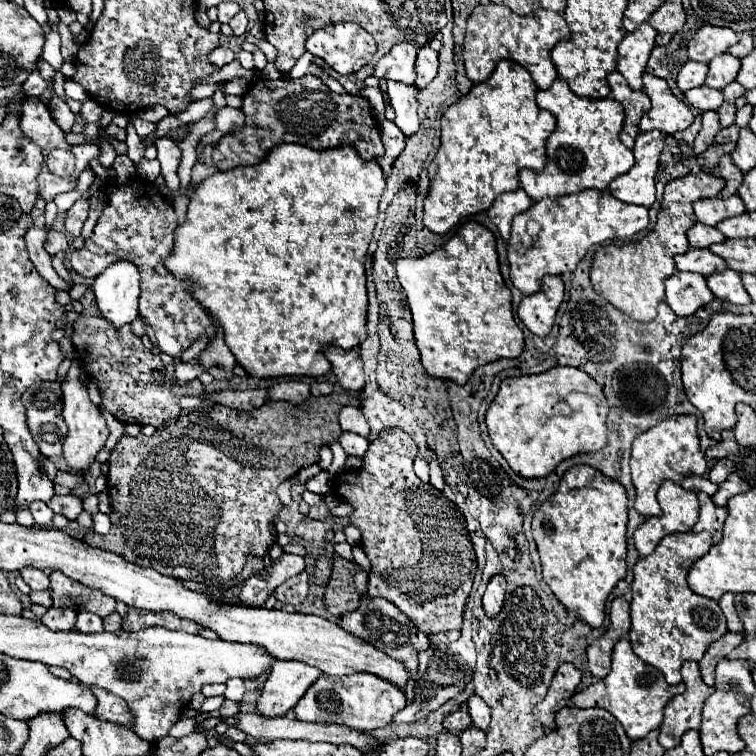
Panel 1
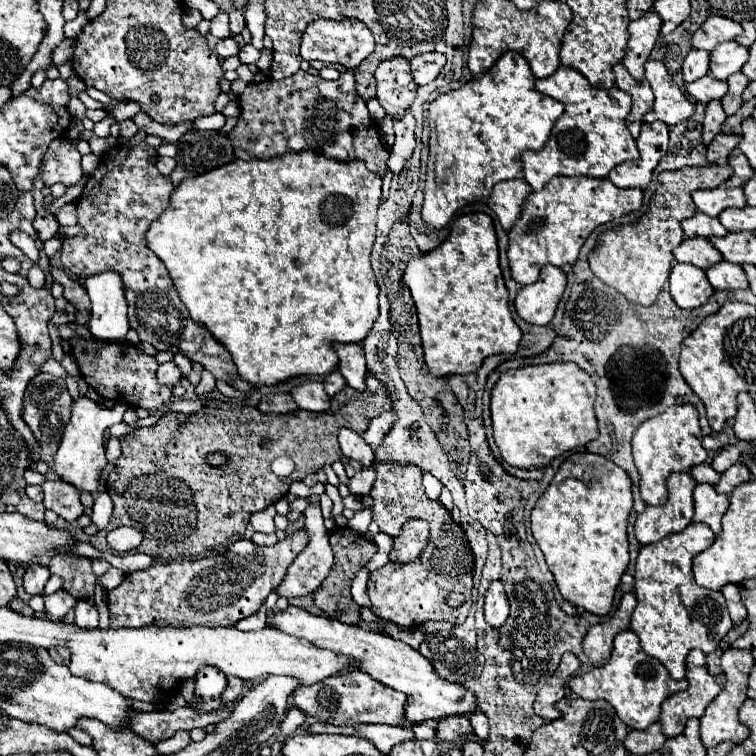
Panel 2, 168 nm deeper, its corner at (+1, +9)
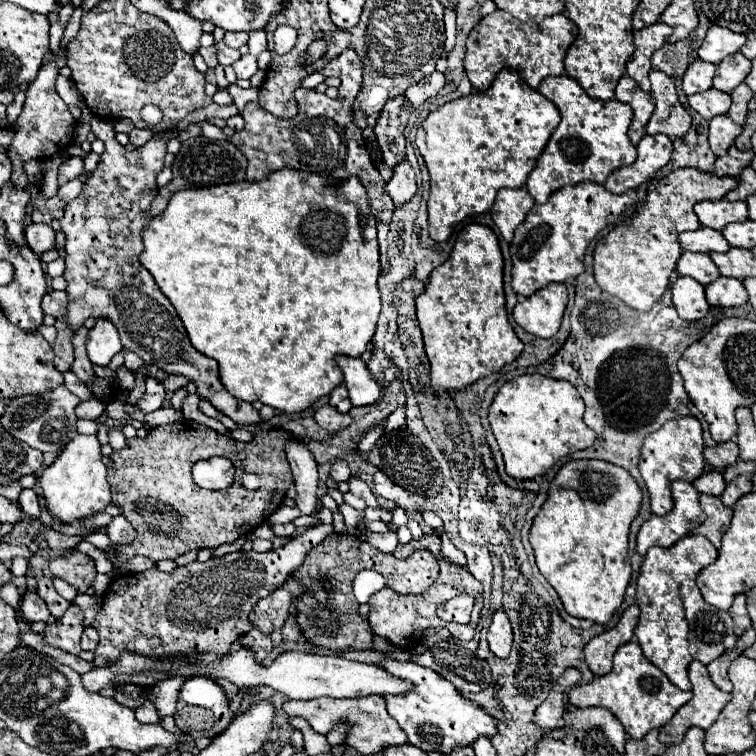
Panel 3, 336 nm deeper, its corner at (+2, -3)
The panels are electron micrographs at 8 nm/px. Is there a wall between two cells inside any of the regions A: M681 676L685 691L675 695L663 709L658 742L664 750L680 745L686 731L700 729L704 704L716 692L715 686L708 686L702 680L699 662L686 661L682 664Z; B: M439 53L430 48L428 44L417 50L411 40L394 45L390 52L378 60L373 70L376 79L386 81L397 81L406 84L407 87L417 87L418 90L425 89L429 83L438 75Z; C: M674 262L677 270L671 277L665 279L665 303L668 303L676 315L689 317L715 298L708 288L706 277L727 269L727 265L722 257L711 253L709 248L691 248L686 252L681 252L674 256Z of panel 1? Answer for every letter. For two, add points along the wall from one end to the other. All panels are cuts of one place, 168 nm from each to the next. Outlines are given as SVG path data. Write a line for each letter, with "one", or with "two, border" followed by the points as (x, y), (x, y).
A: one
B: two, border (417, 50), (414, 62), (416, 73), (415, 85)
C: two, border (677, 270), (699, 272), (705, 278)

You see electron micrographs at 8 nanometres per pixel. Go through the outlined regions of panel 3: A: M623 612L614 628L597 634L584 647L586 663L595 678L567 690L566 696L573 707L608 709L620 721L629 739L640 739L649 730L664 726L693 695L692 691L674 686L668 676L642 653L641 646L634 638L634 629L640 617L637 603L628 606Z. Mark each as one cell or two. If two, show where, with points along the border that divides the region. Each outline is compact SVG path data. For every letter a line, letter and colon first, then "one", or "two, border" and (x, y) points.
A: two, border (634, 638), (621, 645), (613, 653), (611, 670), (595, 677)

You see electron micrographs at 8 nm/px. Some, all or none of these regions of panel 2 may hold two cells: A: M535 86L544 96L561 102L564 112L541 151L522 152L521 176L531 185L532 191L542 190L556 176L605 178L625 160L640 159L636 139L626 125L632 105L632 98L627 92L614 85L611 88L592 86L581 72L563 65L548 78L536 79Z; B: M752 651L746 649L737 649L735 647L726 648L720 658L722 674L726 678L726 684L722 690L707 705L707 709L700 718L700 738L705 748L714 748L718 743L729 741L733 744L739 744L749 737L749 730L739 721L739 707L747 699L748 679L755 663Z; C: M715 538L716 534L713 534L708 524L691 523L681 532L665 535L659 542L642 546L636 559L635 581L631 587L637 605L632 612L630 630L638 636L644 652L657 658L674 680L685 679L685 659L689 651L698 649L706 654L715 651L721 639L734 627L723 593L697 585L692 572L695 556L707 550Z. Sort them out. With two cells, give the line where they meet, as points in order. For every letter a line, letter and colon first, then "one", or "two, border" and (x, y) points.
A: one
B: one
C: one

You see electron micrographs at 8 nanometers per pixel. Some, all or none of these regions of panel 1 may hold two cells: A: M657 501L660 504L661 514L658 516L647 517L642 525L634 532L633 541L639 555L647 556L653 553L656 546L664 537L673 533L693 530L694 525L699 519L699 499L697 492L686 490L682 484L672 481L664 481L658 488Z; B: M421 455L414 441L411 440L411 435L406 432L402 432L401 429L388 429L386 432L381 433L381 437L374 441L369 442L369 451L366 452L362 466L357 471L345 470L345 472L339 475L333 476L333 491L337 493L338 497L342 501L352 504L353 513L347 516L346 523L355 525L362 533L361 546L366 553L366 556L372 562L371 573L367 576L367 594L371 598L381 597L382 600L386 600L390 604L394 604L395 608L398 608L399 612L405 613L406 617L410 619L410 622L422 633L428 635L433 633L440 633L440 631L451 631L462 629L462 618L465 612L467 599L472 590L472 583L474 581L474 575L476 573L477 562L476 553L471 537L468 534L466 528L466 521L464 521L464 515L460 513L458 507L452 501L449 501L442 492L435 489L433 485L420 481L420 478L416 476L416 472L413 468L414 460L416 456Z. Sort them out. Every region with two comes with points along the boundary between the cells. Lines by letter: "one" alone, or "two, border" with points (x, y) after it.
A: one
B: one

